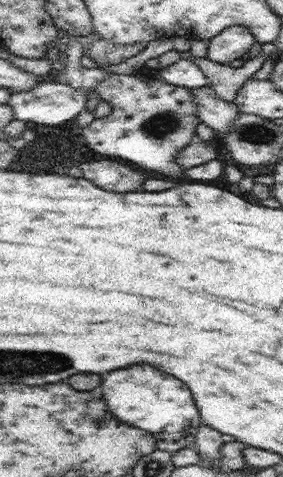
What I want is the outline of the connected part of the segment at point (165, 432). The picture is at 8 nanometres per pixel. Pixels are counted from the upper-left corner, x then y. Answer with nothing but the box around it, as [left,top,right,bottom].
[101,364,201,454]

